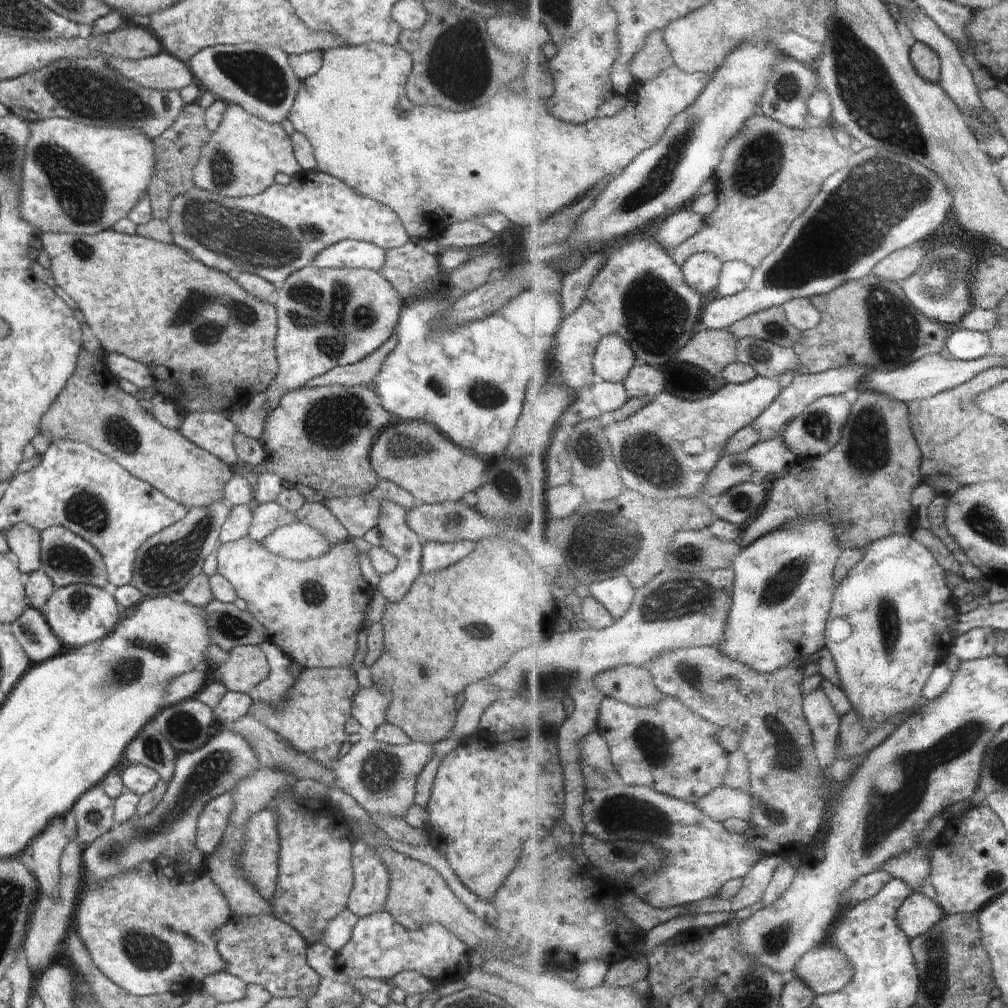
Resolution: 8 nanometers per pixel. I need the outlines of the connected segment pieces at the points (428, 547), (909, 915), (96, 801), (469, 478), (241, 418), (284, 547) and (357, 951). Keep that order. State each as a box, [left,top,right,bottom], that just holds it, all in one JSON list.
[[421,540,475,573],[899,892,946,939],[73,785,114,847],[370,421,487,504],[228,393,266,440],[259,522,334,561],[335,911,471,986]]

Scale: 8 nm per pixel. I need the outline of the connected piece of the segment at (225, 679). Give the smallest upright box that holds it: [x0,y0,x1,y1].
[212,645,270,693]

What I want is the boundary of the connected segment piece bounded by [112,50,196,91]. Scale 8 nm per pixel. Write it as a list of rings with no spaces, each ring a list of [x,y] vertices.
[[[166,50],[128,64],[112,64],[112,70],[144,88],[159,91],[180,91],[184,86],[196,83],[187,64]]]

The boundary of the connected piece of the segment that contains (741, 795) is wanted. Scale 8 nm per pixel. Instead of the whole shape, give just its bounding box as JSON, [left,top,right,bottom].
[698,784,753,821]

